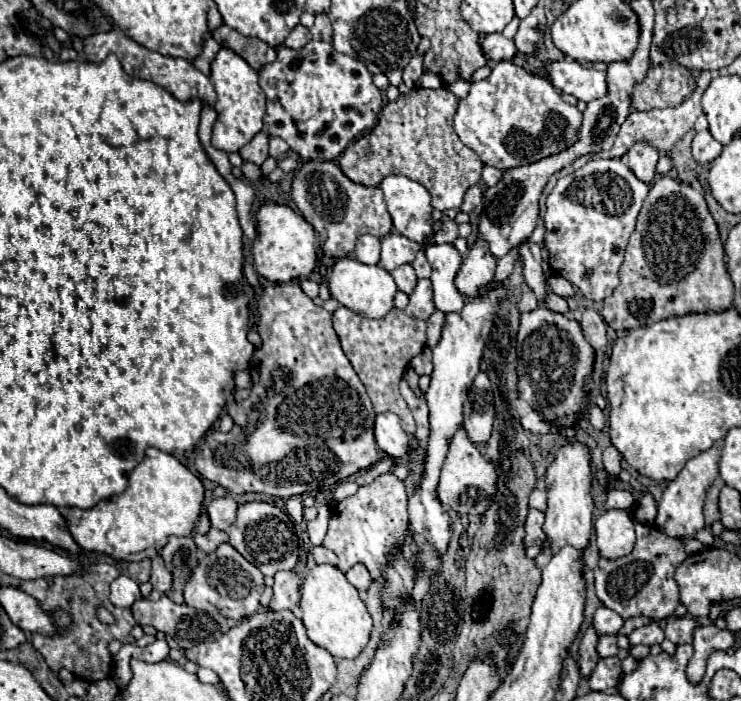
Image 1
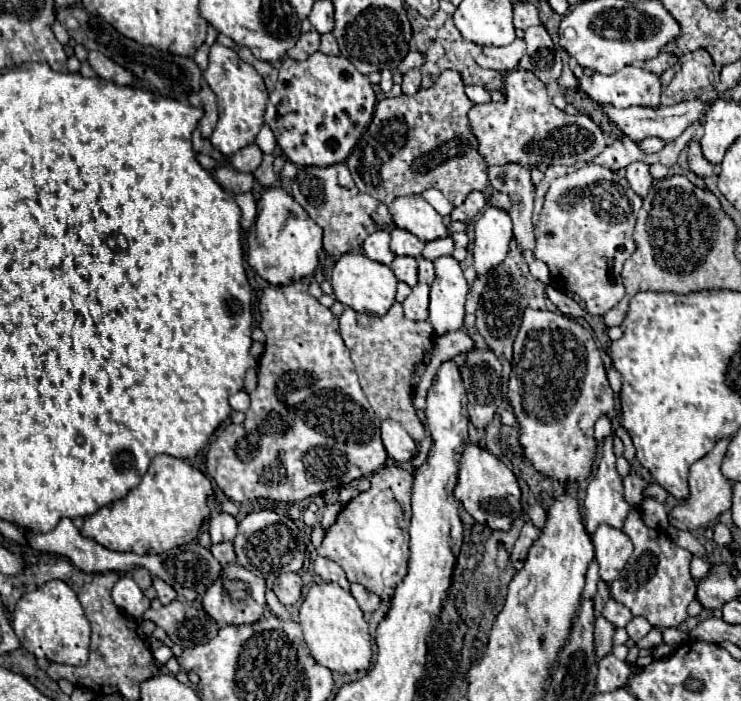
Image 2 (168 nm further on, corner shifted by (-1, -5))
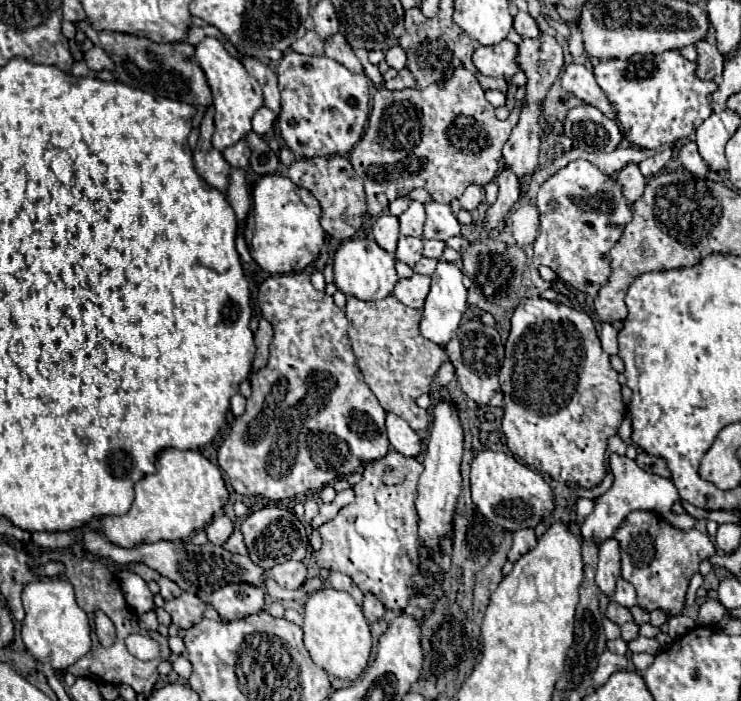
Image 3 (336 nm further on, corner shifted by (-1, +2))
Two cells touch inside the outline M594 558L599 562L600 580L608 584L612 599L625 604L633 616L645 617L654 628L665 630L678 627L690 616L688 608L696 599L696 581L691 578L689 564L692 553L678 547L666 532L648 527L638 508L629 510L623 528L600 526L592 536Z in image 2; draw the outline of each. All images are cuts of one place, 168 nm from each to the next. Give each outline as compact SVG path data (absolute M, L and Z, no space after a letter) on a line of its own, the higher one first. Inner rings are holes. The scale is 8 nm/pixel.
M638 508L629 510L621 531L631 539L634 549L619 578L608 584L611 598L625 604L633 616L645 617L654 628L679 628L690 617L687 607L696 599L696 581L689 573L694 555L678 547L666 532L648 527Z
M600 526L592 536L594 558L599 562L600 580L605 584L619 578L629 556L633 553L633 543L621 528Z

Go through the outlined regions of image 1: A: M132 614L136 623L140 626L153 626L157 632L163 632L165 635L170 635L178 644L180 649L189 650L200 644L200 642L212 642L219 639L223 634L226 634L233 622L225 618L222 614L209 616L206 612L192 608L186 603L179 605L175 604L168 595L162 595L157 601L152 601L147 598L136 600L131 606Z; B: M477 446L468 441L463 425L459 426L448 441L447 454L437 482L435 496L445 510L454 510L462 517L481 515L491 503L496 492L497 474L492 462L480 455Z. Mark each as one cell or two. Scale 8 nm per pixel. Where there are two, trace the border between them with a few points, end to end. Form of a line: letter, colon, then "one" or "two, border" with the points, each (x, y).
A: one
B: one

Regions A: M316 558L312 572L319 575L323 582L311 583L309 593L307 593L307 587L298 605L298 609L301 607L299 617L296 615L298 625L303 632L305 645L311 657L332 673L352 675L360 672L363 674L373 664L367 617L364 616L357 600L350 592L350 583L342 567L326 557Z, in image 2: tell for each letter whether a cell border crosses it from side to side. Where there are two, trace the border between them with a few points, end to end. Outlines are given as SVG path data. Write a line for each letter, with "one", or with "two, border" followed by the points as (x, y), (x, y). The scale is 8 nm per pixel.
A: two, border (323, 582), (335, 582), (349, 591)

